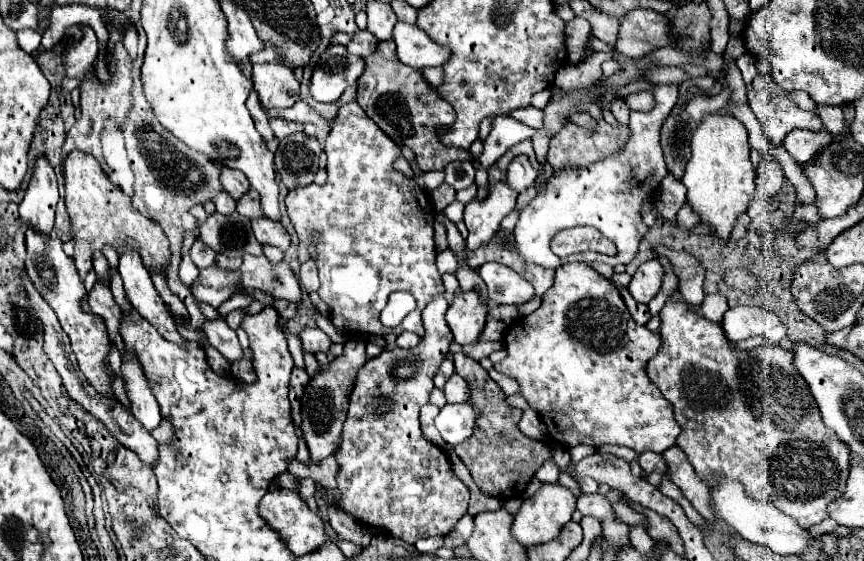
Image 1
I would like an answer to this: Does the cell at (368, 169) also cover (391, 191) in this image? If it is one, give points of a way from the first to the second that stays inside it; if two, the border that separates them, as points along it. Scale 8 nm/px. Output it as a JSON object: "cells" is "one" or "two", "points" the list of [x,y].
{"cells":"one","points":[[366,180]]}

